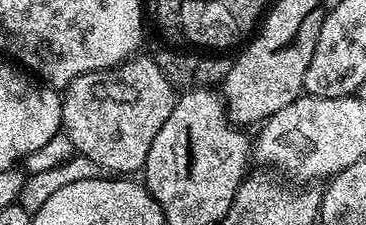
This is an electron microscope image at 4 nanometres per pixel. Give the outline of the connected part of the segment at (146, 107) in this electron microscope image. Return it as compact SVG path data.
M143 54L135 55L133 58L122 61L117 68L107 68L101 72L89 72L88 74L80 74L75 80L70 81L69 86L61 93L62 97L62 126L61 131L65 132L66 137L72 142L75 153L84 158L92 158L92 162L97 162L99 166L104 166L107 173L110 174L134 174L137 170L145 169L146 159L148 158L148 150L152 147L152 138L156 138L156 134L160 131L160 126L164 126L164 122L168 122L168 114L172 114L174 102L176 99L176 90L168 82L168 78L160 70L160 66L156 66L156 62L149 56Z

